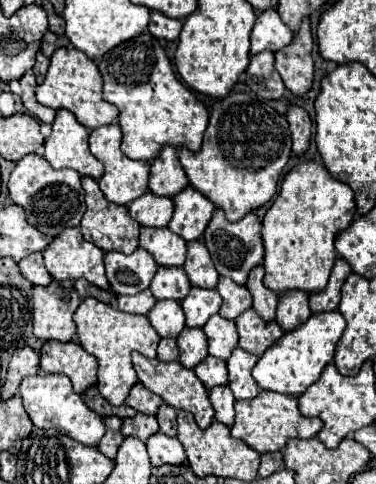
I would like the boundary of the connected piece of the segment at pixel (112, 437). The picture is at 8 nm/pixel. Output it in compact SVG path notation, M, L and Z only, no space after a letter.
M106 417L104 423L106 423L106 433L104 433L104 437L100 439L98 449L100 449L100 453L104 453L108 459L114 459L114 457L116 457L116 451L118 451L118 447L120 447L120 443L124 441L124 437L122 437L122 433L120 433L122 419L120 419L120 417Z

